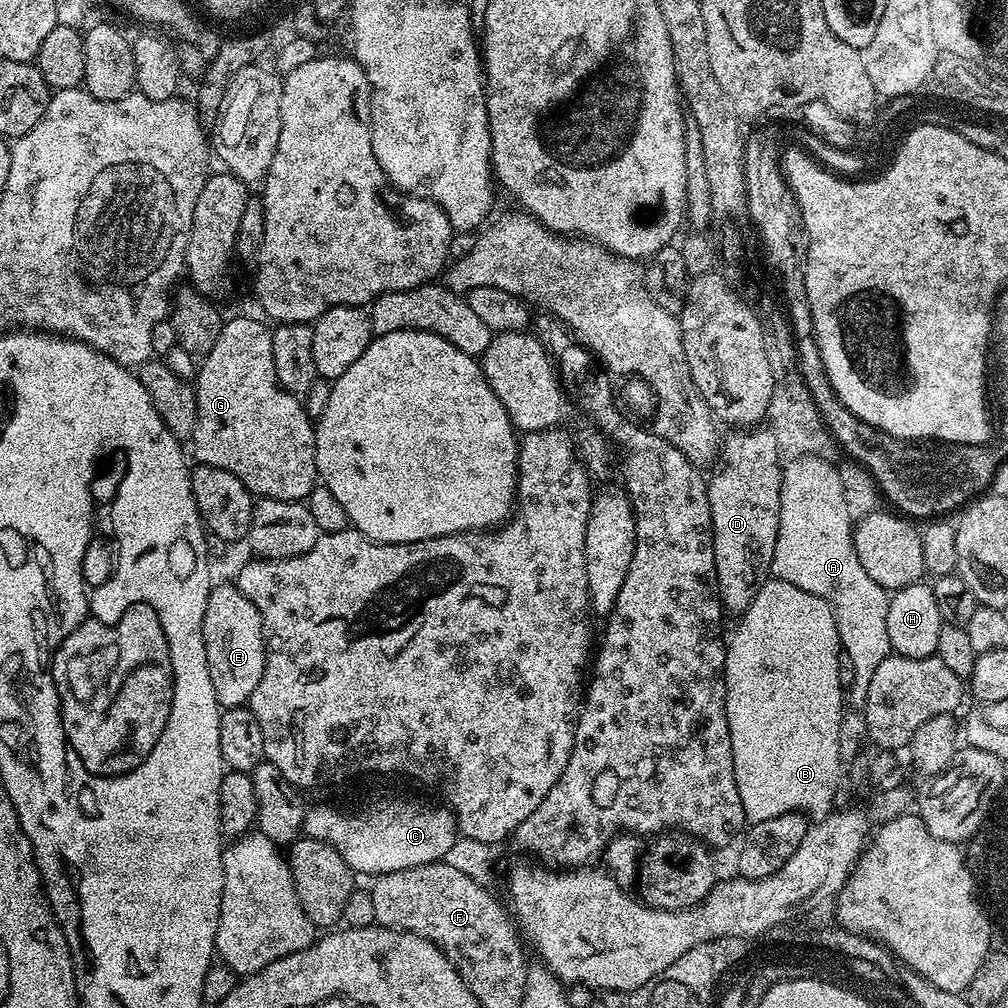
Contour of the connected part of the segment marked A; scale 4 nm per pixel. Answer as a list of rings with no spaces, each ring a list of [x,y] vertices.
[[[798,456],[789,459],[783,465],[784,477],[780,491],[780,525],[778,526],[778,542],[774,542],[774,558],[771,575],[782,582],[790,582],[790,586],[798,586],[798,590],[806,590],[806,594],[814,594],[822,598],[832,607],[832,613],[838,626],[840,647],[850,654],[854,666],[854,682],[847,689],[846,700],[853,709],[863,709],[866,694],[870,690],[870,678],[874,678],[874,670],[887,656],[893,655],[890,646],[890,634],[886,630],[886,610],[890,599],[889,589],[878,586],[870,574],[866,574],[866,566],[858,562],[858,550],[854,546],[854,517],[844,493],[844,483],[840,477],[841,469],[832,465],[831,459],[822,456]]]

